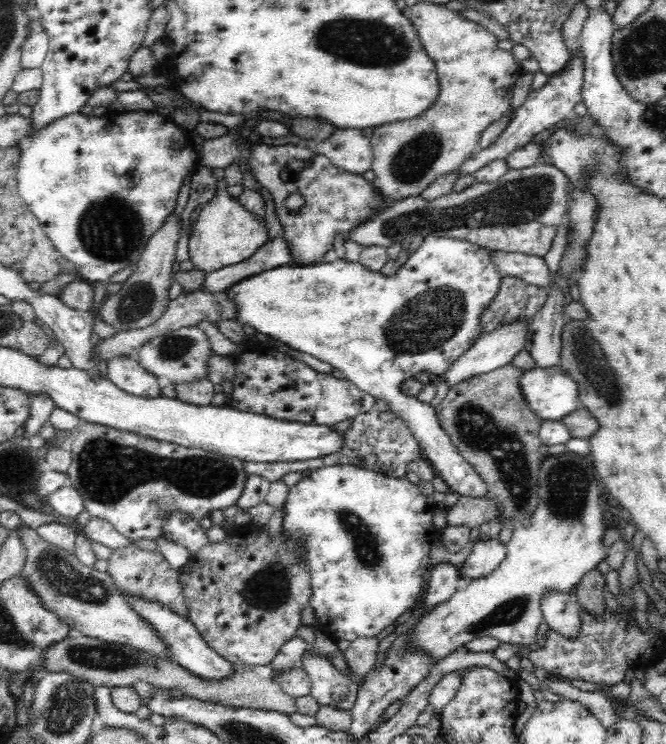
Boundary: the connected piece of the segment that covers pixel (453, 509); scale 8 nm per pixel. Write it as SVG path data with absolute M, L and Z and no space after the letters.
M459 496L454 505L446 508L446 523L450 526L478 527L498 516L499 503L494 499L474 499Z

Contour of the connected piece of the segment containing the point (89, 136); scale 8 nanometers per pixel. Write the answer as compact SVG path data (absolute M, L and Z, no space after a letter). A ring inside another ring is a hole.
M153 110L120 112L120 116L106 118L104 128L100 128L100 117L94 118L93 114L89 116L78 112L51 122L38 132L26 146L21 148L15 179L18 194L22 197L24 205L36 217L58 254L70 260L79 276L82 276L85 280L102 282L108 281L113 274L120 272L127 266L136 266L148 240L157 233L157 230L162 228L166 219L174 212L182 182L184 182L186 176L190 176L195 172L194 168L196 168L196 152L190 148L190 142L188 142L188 136L186 136L184 129L169 117L162 117Z

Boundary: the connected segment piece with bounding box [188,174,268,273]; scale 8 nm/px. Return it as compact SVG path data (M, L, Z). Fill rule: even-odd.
M220 174L217 186L215 196L202 205L197 220L191 226L188 240L188 260L192 262L194 269L205 273L242 262L268 240L265 221L258 221L236 198L226 193L226 184Z

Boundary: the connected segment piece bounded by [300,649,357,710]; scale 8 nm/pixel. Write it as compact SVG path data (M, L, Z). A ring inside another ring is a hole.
M311 649L302 652L300 664L310 679L309 694L319 705L350 710L357 696L354 681L350 682L350 678L336 669L327 658L314 654Z

